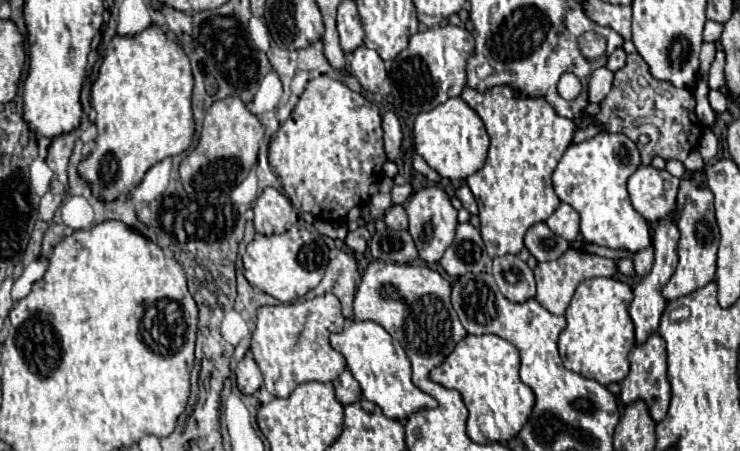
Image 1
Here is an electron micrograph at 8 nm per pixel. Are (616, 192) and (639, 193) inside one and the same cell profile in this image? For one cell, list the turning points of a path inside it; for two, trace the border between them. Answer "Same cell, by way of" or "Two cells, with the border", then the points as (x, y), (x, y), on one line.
Two cells, with the border (641, 165), (628, 179), (627, 190), (634, 209), (652, 226)

